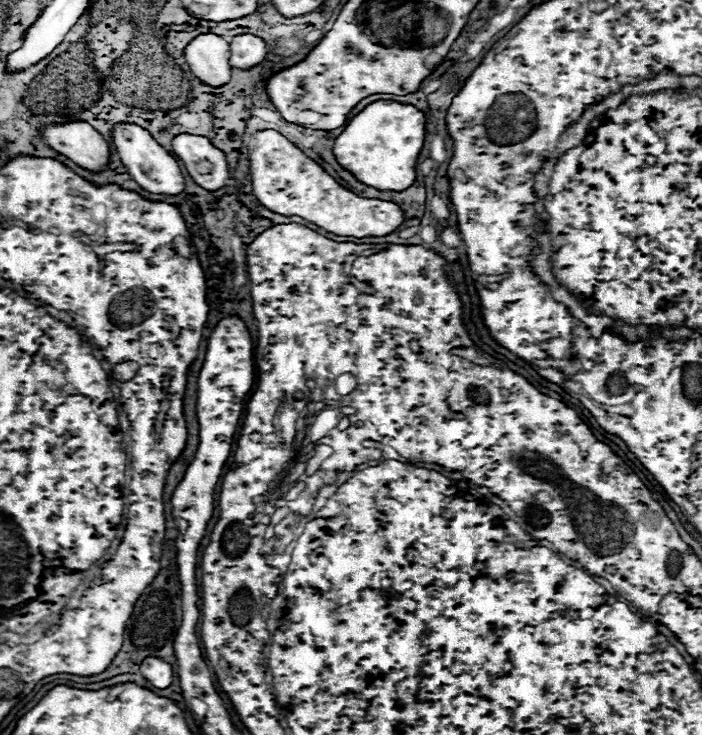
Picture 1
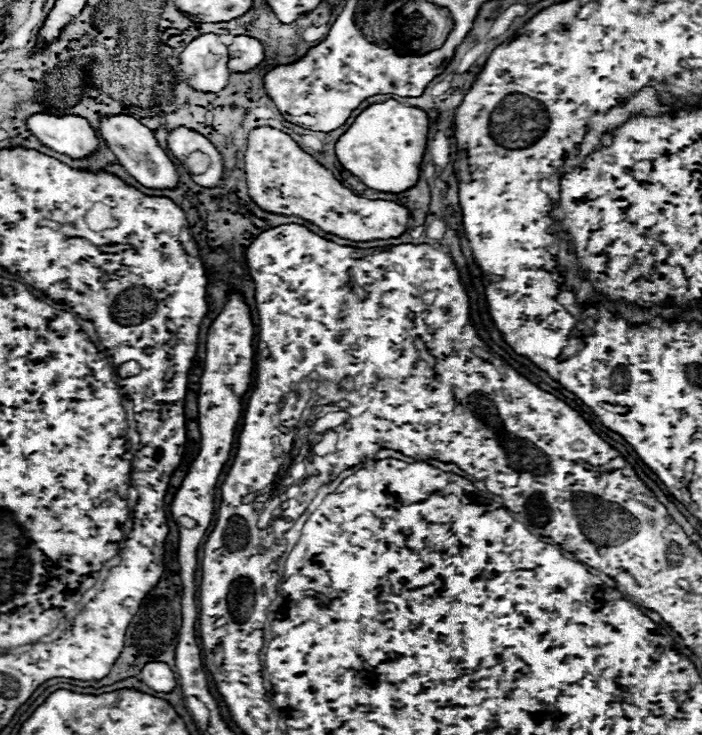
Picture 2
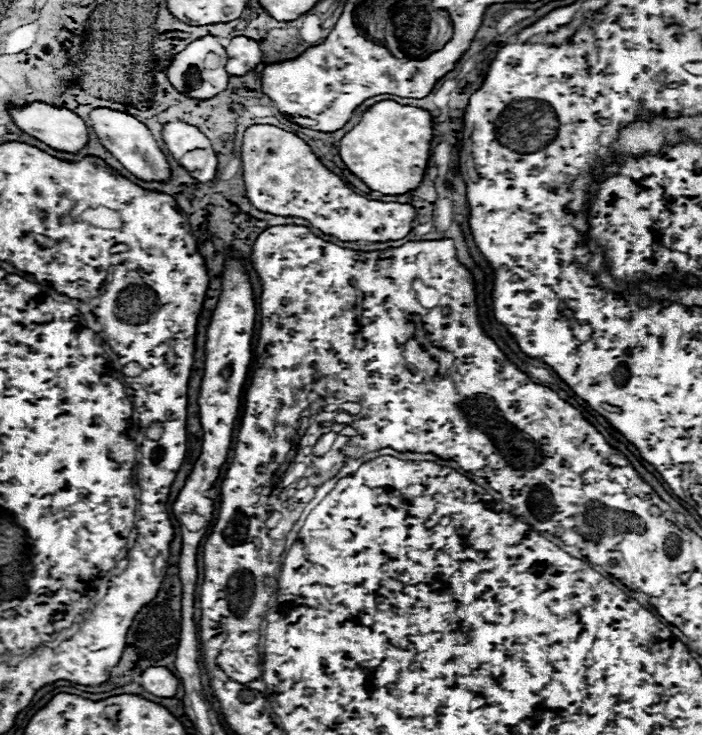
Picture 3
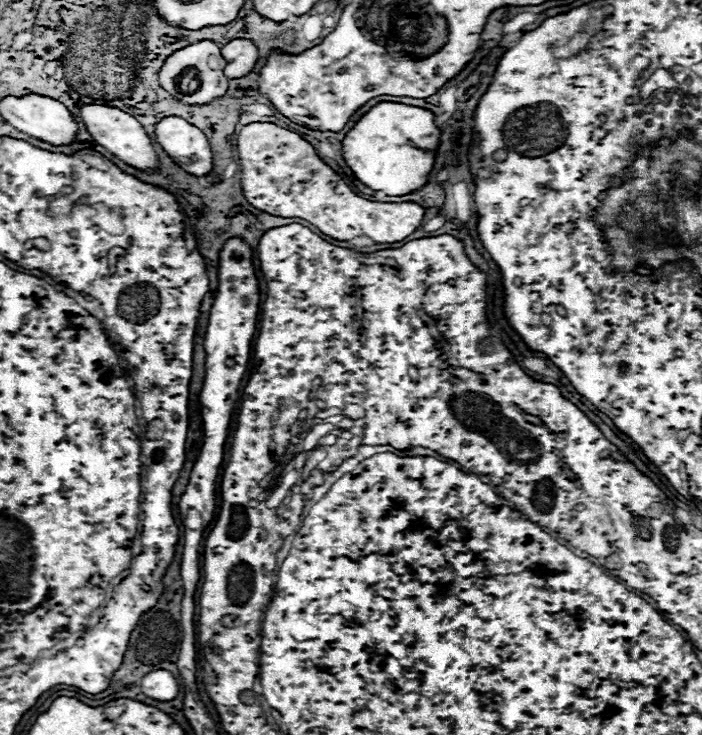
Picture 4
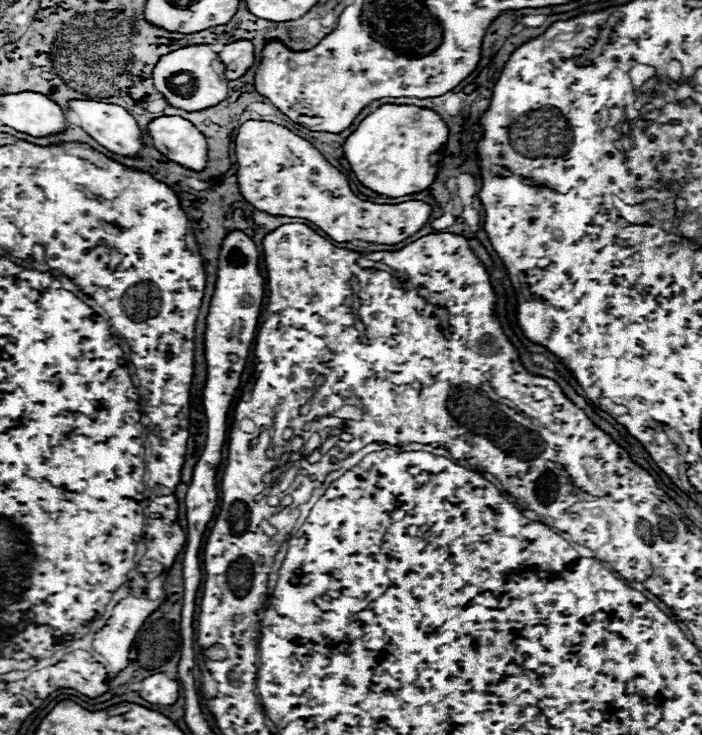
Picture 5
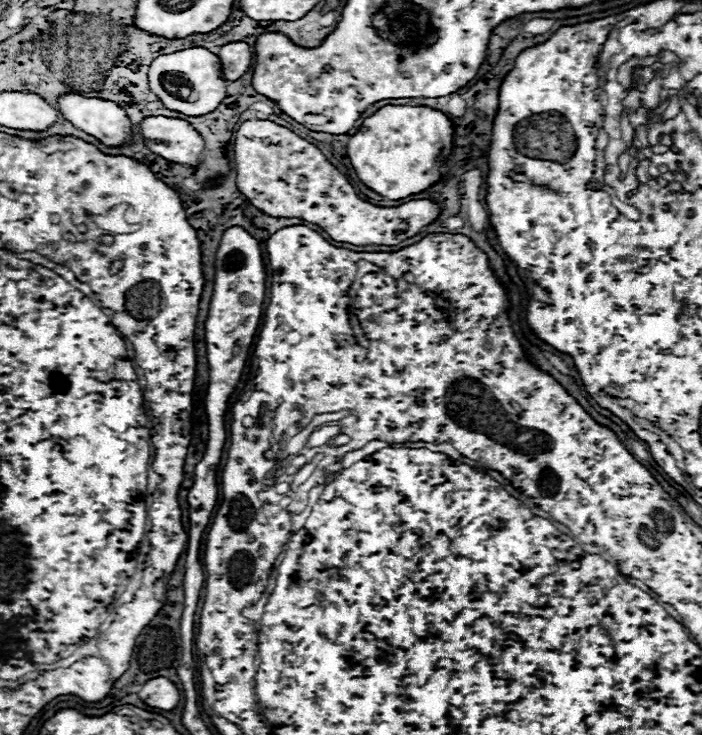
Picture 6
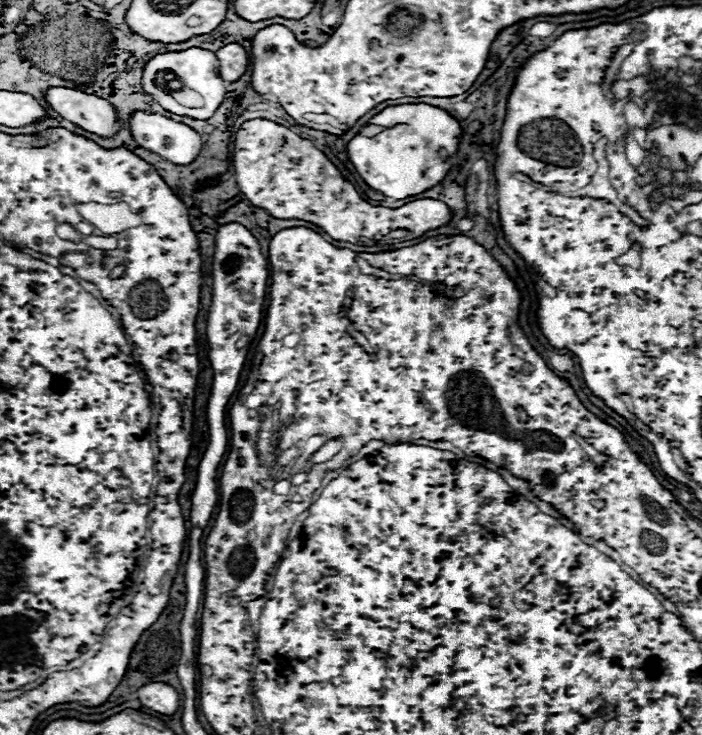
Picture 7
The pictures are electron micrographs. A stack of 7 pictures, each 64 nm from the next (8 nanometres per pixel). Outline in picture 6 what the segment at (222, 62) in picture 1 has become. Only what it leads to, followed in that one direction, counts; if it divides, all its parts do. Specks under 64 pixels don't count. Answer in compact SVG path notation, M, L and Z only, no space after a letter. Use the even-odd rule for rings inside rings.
M192 46L180 52L162 54L152 60L148 68L148 88L160 98L160 102L174 112L182 112L186 116L202 116L218 108L218 104L226 98L226 80L222 78L222 64L216 54L202 46ZM184 90L198 92L196 102L184 102L180 100L180 94Z

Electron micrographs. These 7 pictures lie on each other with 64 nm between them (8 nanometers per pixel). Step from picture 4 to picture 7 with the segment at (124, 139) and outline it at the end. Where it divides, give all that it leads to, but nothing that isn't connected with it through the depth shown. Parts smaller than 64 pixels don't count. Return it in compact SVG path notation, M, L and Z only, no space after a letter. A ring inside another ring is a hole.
M62 86L48 88L44 92L44 100L56 114L88 132L104 138L118 132L118 112L108 100Z

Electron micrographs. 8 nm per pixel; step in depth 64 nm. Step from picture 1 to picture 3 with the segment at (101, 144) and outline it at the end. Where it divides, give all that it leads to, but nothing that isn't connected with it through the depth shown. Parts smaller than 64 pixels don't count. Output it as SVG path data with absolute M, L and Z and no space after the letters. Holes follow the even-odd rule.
M32 102L32 104L26 104L26 106L8 104L6 110L22 132L38 138L40 142L48 144L50 148L76 154L86 144L86 124L72 110L66 110L62 106L52 106L52 104L46 104L46 102Z

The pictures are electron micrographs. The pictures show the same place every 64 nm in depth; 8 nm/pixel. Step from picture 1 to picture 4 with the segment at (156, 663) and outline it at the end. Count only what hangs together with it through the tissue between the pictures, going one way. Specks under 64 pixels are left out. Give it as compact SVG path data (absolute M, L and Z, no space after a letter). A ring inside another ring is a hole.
M156 670L140 678L140 688L142 692L160 702L170 702L178 696L178 680L168 672L168 670Z

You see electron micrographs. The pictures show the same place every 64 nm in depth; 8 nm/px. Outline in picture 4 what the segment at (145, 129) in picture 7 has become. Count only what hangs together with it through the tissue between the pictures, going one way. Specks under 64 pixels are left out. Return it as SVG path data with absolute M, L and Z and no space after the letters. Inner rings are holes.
M178 116L162 118L156 124L156 142L188 174L206 176L212 170L212 152L208 138L194 124ZM184 158L194 158L190 164Z

